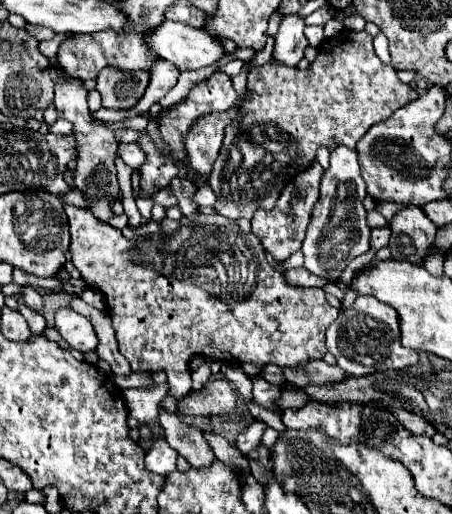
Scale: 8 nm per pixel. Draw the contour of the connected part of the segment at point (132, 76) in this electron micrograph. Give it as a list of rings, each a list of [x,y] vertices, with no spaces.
[[[102,69],[96,79],[96,89],[102,95],[102,107],[128,109],[134,107],[144,95],[150,81],[148,71],[124,71],[124,69]]]

